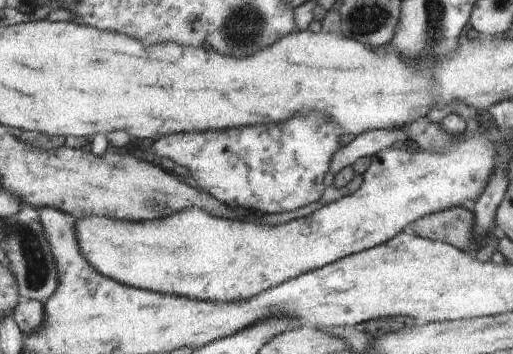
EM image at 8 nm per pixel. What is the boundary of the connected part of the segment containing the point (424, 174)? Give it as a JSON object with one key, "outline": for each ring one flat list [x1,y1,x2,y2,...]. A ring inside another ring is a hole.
{"outline":[[480,116,469,117,466,130,456,138,450,151,407,152,399,145,386,148,371,159,361,186,350,195,323,205,310,215,280,225,262,225,253,221,225,218,223,215,195,207,168,217,143,221,124,221,107,217,76,220,78,243,95,270,120,283,166,295,223,304,240,303,274,289,303,273,322,269,342,258,362,253,397,237,407,224,445,209,461,207,465,200,476,200,493,177,497,152,490,139,480,130]]}

